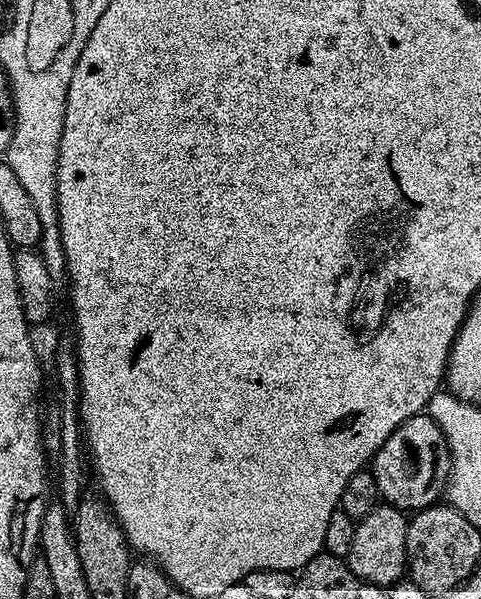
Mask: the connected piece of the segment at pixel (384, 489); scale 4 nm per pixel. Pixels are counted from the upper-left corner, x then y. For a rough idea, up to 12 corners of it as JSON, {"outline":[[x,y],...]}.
{"outline":[[410,416],[370,463],[381,499],[405,512],[441,501],[446,436]]}

